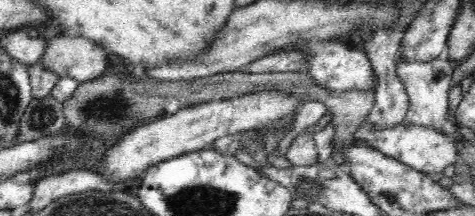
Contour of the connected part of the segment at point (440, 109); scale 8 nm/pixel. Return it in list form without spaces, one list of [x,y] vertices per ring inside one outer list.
[[[448,49],[435,58],[427,62],[418,60],[405,60],[400,58],[395,66],[397,76],[404,82],[404,87],[408,92],[408,111],[406,122],[415,126],[432,126],[439,132],[458,132],[459,124],[451,123],[449,120],[449,88],[451,86],[451,75],[453,74],[454,63],[450,60]]]

